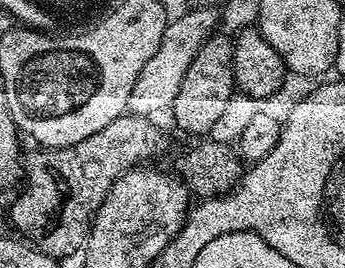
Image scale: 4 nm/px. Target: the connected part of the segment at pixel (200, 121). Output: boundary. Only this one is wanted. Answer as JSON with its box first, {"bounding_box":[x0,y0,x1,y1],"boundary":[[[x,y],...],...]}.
{"bounding_box":[170,33,236,136],"boundary":[[[213,33],[194,51],[194,61],[190,61],[190,69],[186,69],[186,77],[182,77],[178,97],[174,97],[170,108],[170,115],[176,118],[177,125],[188,135],[207,136],[214,121],[225,113],[236,86],[236,78],[232,75],[233,42],[231,34]]]}

